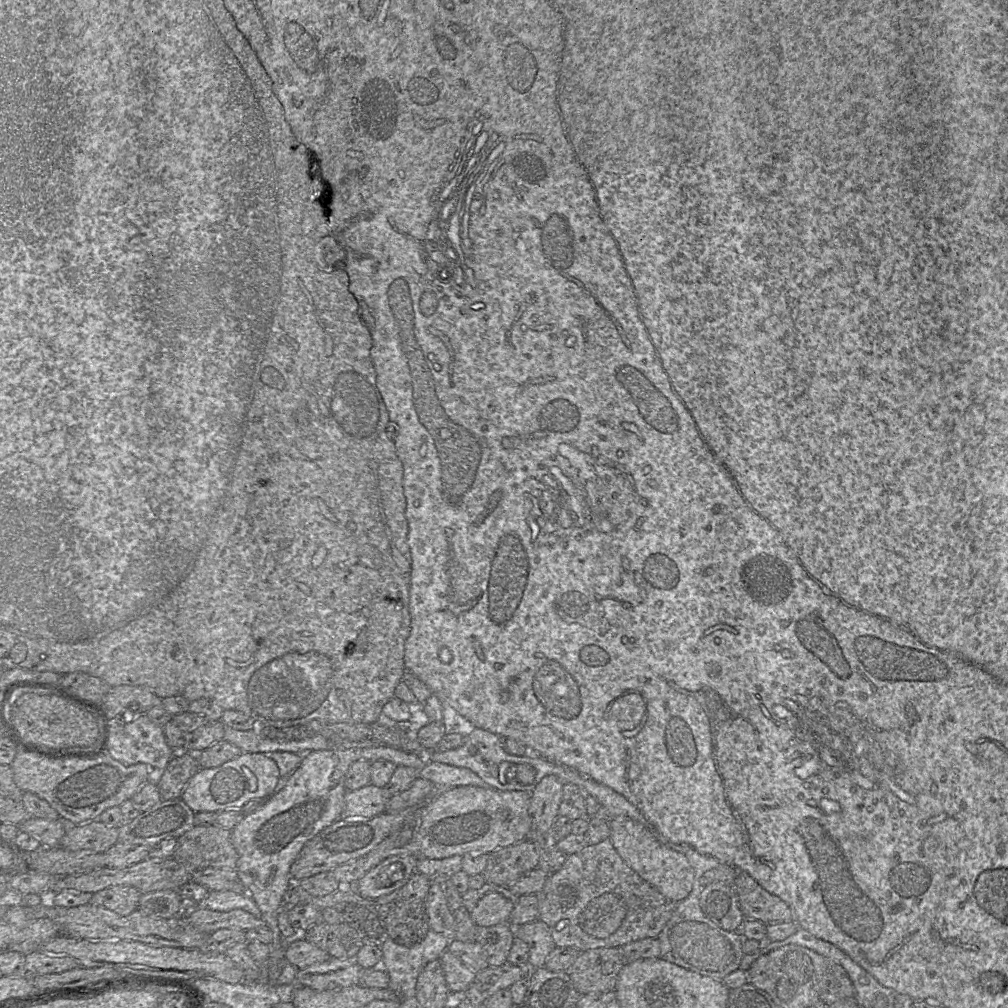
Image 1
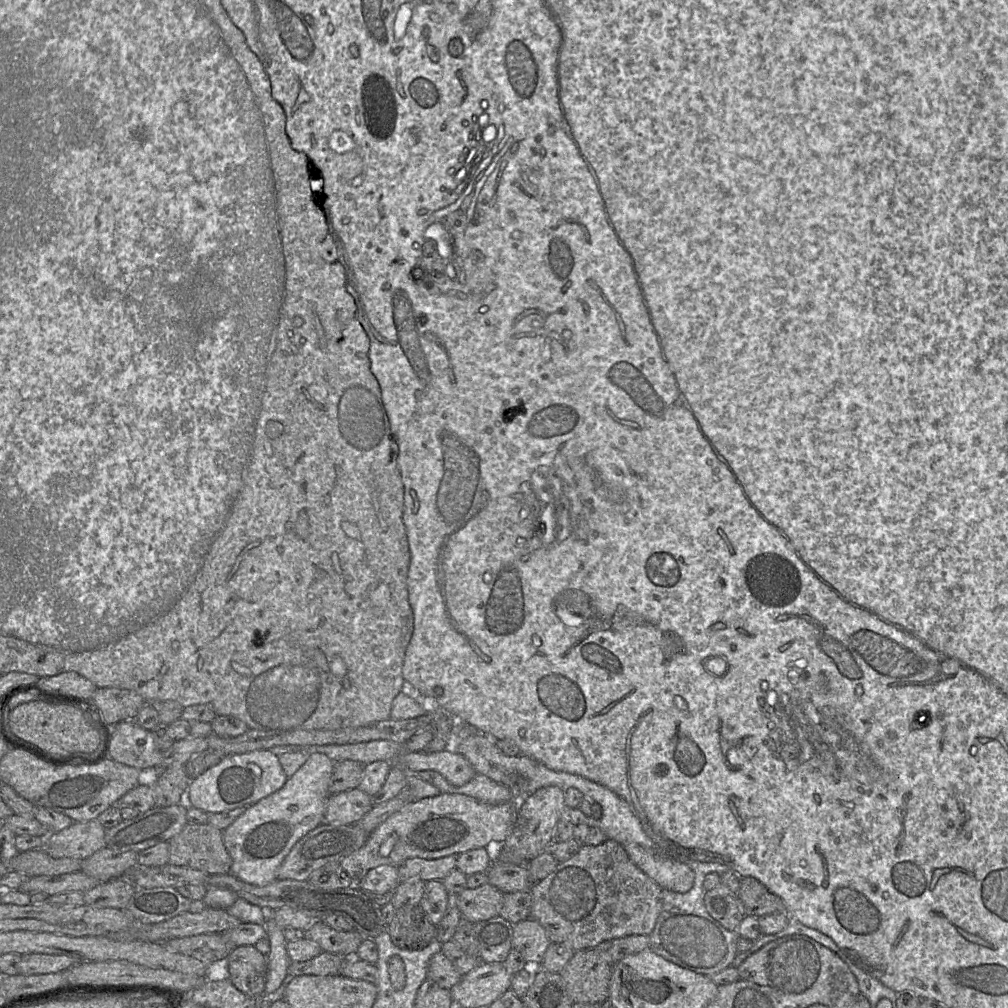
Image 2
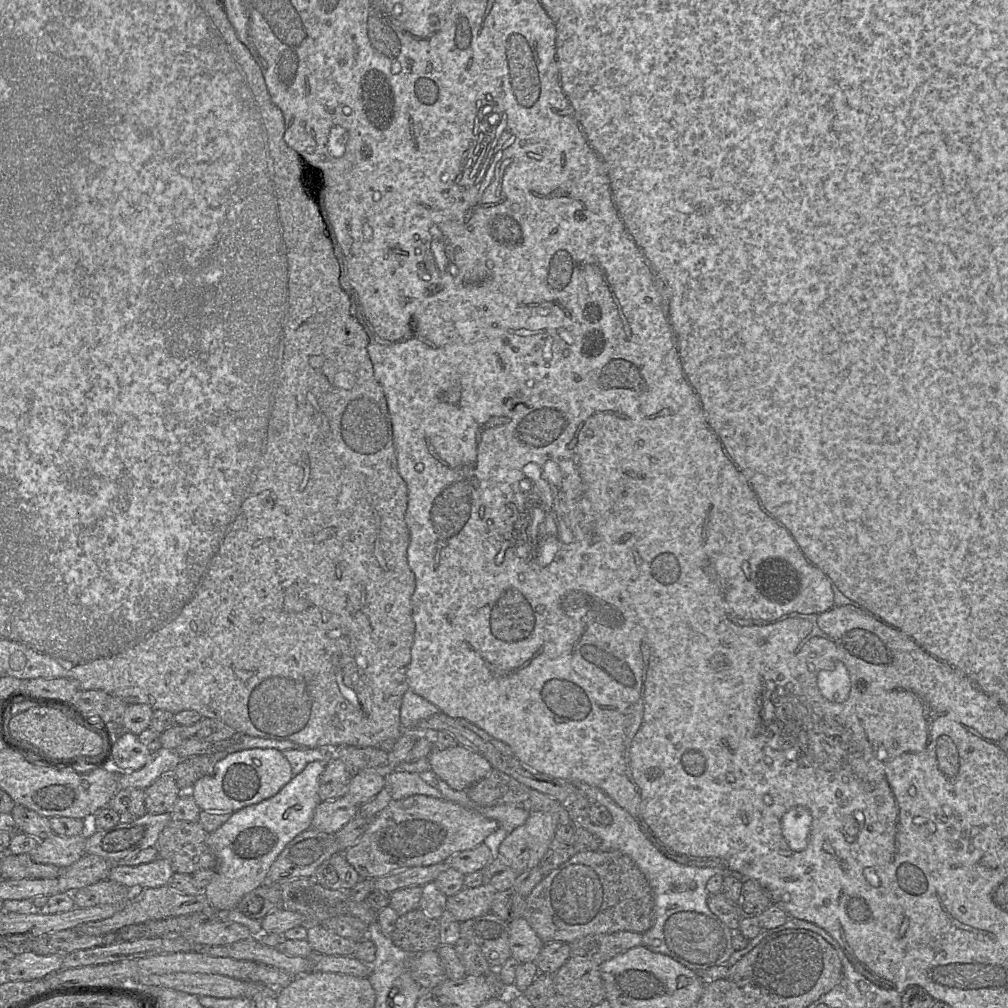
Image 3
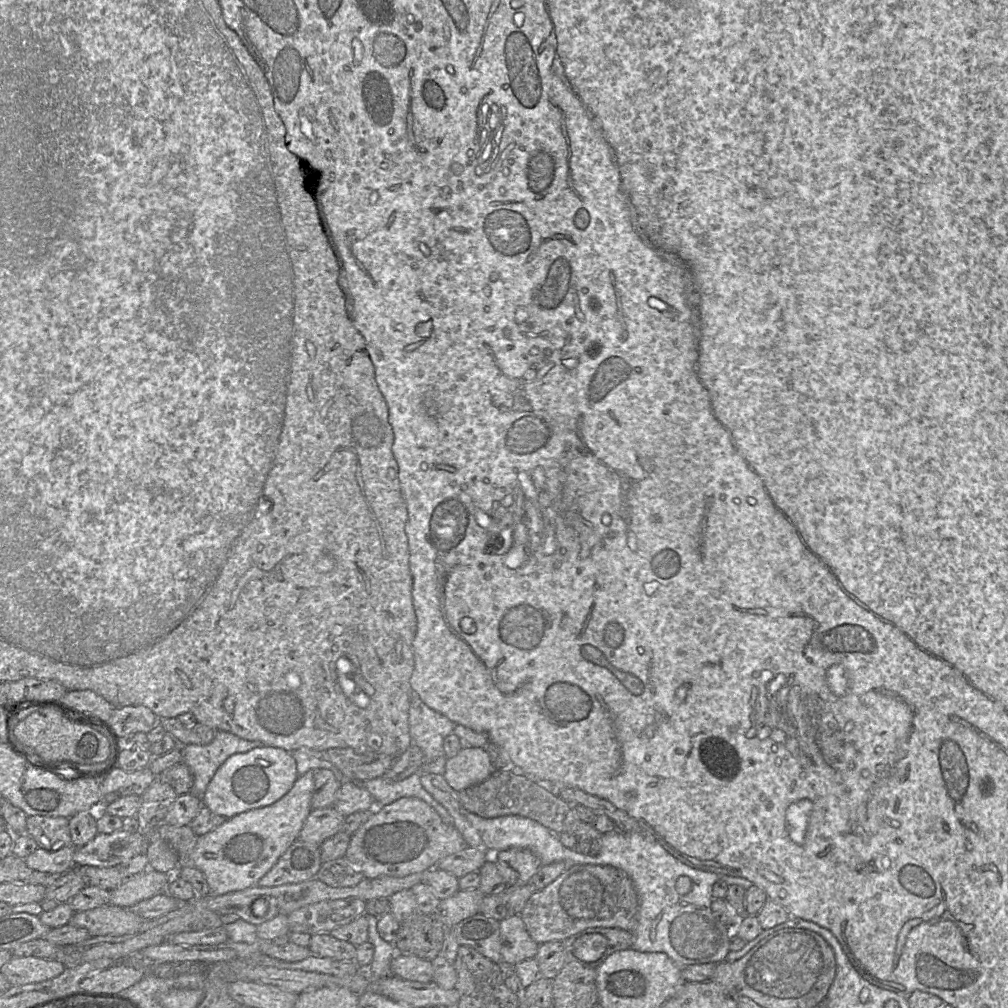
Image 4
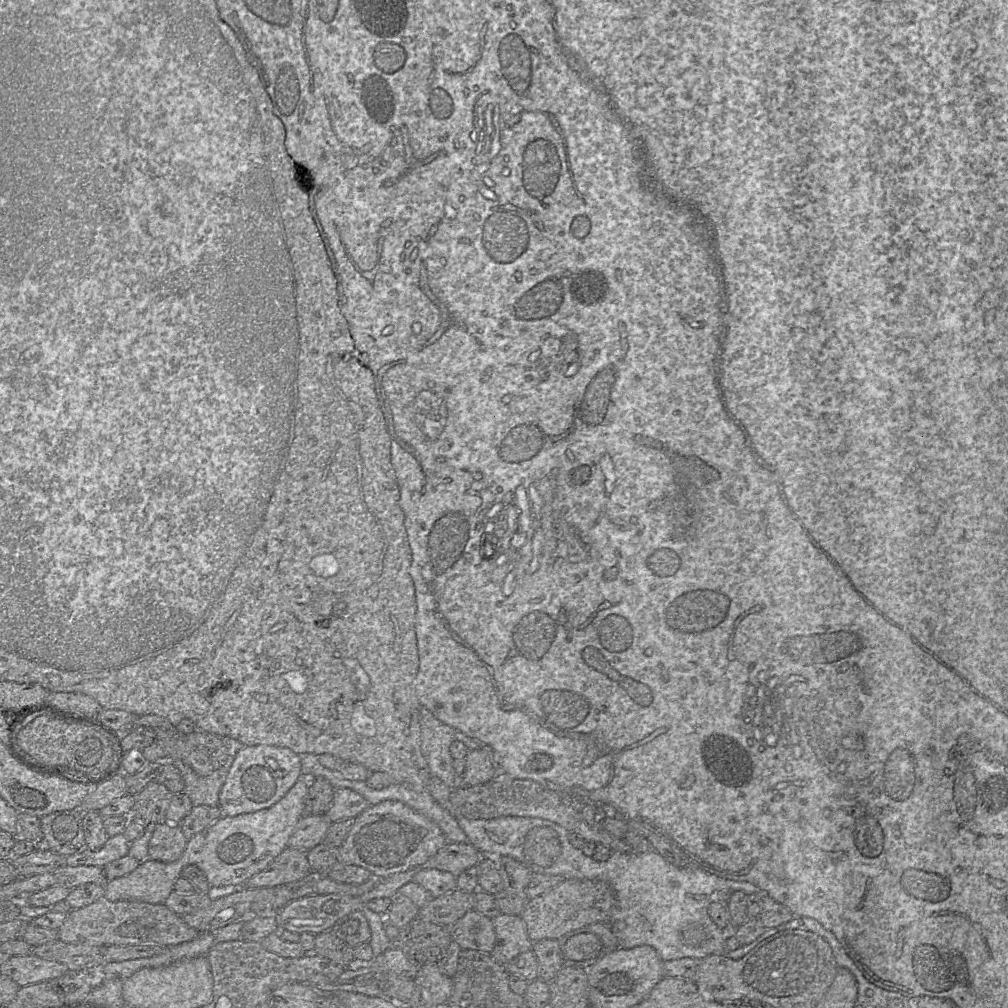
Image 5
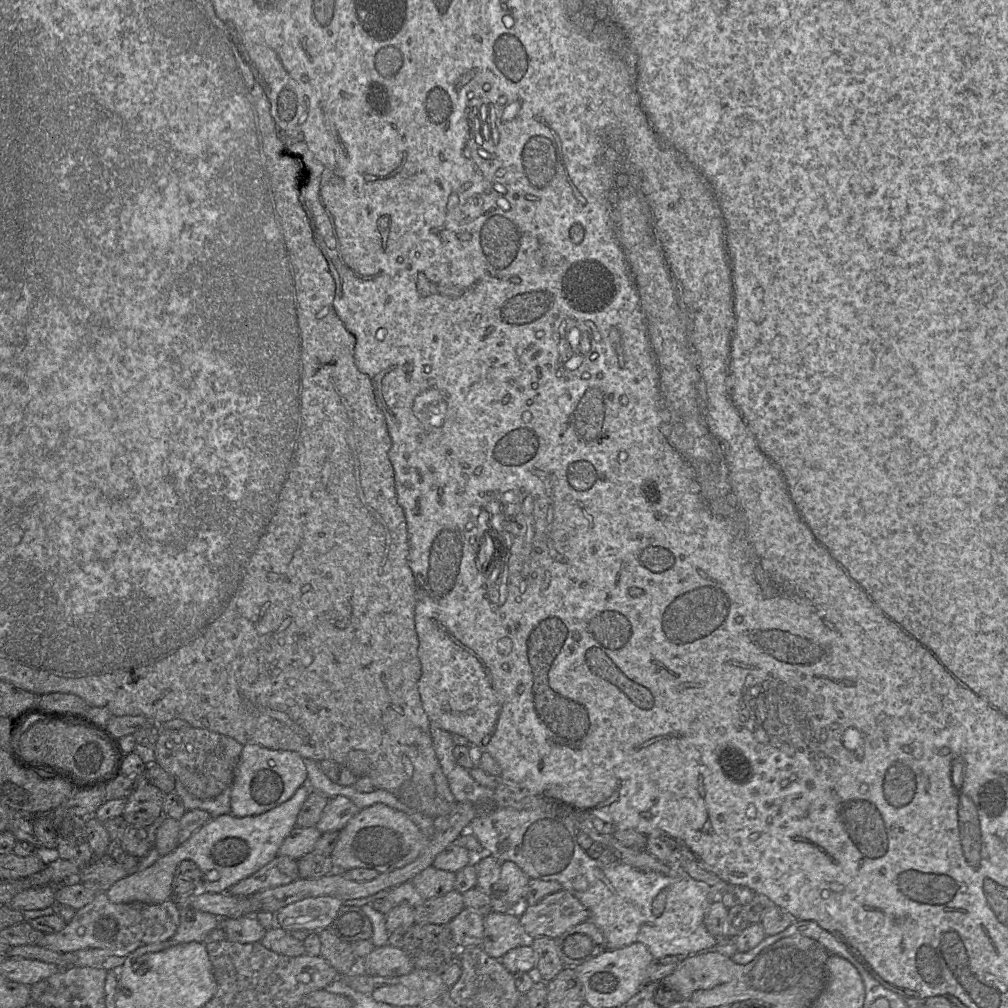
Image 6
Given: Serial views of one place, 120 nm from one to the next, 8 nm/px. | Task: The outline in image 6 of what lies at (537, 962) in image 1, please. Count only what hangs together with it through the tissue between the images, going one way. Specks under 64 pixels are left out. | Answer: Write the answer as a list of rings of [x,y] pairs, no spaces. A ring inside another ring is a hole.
[[[491,911],[484,916],[481,947],[490,957],[500,960],[508,951],[525,944],[528,940],[515,912]]]

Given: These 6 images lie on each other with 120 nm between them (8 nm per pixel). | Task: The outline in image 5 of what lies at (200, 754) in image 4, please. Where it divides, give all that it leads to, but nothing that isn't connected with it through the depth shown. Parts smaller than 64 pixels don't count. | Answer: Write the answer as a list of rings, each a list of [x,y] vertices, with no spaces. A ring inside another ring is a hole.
[[[220,737],[227,750],[227,758],[224,764],[208,776],[200,776],[193,769],[179,759],[168,759],[176,767],[185,782],[183,792],[190,798],[193,807],[206,805],[218,806],[219,794],[227,778],[230,767],[236,754],[244,745],[230,737]]]

